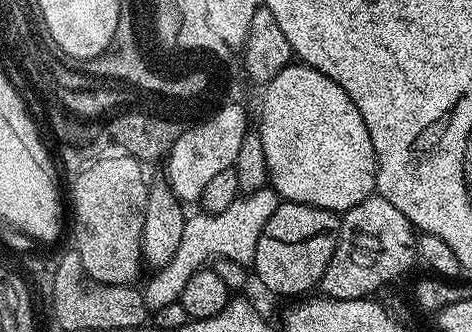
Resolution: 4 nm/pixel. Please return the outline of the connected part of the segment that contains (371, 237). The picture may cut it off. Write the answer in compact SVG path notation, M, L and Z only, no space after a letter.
M373 195L367 197L366 199L362 199L362 203L358 203L354 207L350 207L346 212L342 214L340 217L340 237L336 241L336 250L334 251L334 255L330 259L330 263L326 267L326 271L322 275L322 279L320 280L318 289L323 296L333 297L334 299L358 299L359 297L367 297L371 298L373 296L372 293L375 289L383 290L385 287L383 285L388 285L391 281L396 281L400 276L403 275L404 272L407 271L408 268L413 264L414 266L417 264L418 256L416 254L416 238L418 236L417 230L410 223L410 219L406 215L402 215L402 211L398 211L398 207L394 207L394 203L390 203L390 199L386 199L385 197L381 197L379 195Z

